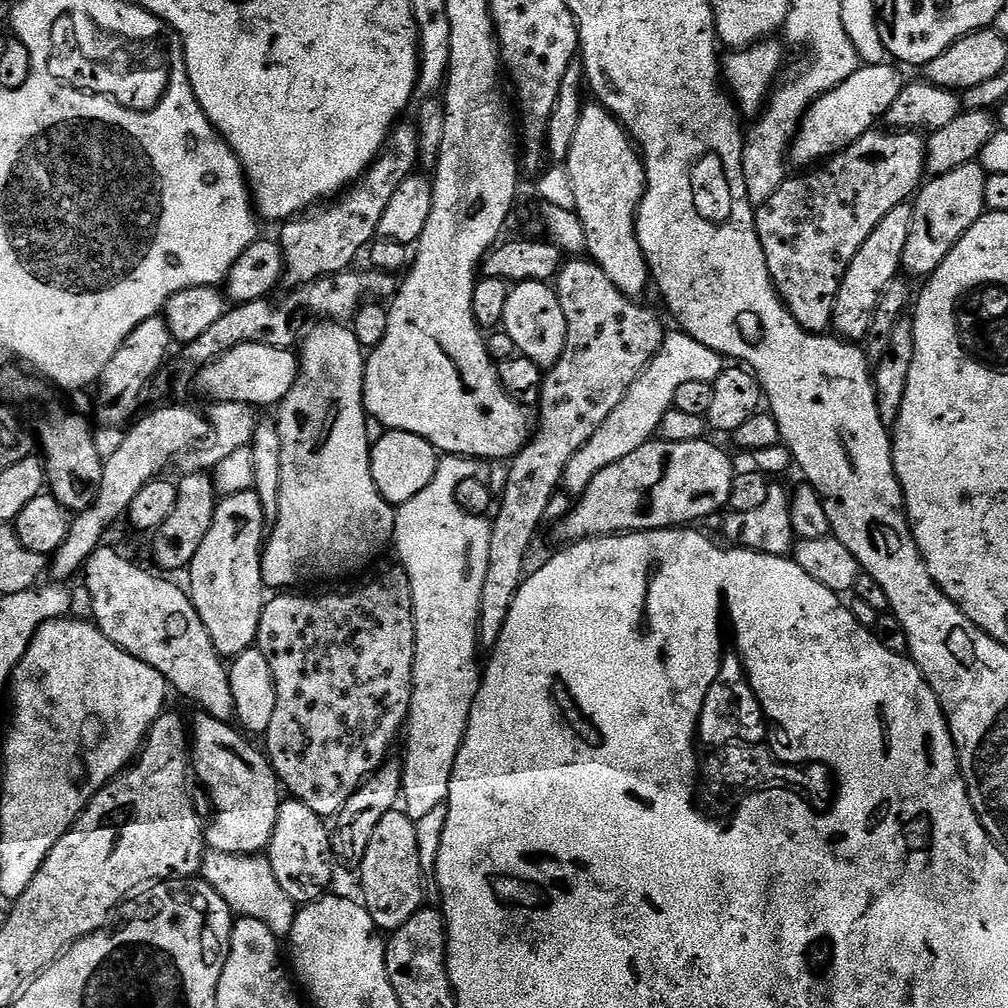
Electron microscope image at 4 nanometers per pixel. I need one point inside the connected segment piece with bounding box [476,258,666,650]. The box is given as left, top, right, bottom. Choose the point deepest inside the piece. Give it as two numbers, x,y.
610,338

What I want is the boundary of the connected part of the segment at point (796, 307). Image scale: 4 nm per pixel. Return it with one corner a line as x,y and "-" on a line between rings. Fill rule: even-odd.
916,130
879,131
862,134
862,138
809,171
812,172
809,176
796,176
793,180
792,177
785,178
782,186
778,186
774,194
755,209
756,233
762,242
776,293
794,319
808,332
824,334
832,328
834,302
838,298
842,278
850,262
854,262
854,254
862,250
862,242
874,234
874,226
878,226
878,222
882,222
894,206
915,197
925,179
928,159
925,137

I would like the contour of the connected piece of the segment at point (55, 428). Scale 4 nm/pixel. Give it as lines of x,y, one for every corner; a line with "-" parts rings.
58,412
49,424
41,426
40,432
38,428
38,444
42,452
44,448
42,461
47,471
47,491
72,514
85,512
95,502
102,482
105,457
102,452
100,456
90,420
89,424
86,417
76,412

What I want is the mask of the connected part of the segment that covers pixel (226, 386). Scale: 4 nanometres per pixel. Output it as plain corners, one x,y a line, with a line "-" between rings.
239,344
212,360
195,373
196,384
212,402
242,402
253,406
279,405
290,392
298,375
298,356
295,351
274,346

